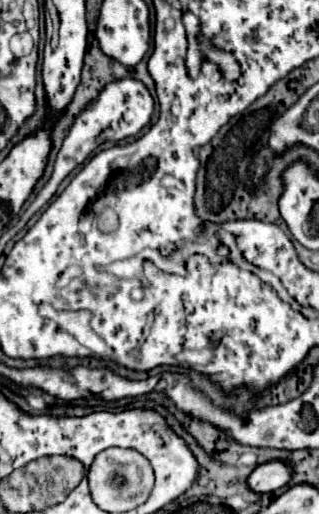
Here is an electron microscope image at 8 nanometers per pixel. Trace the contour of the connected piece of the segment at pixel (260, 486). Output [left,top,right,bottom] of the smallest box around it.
[247,462,291,494]

